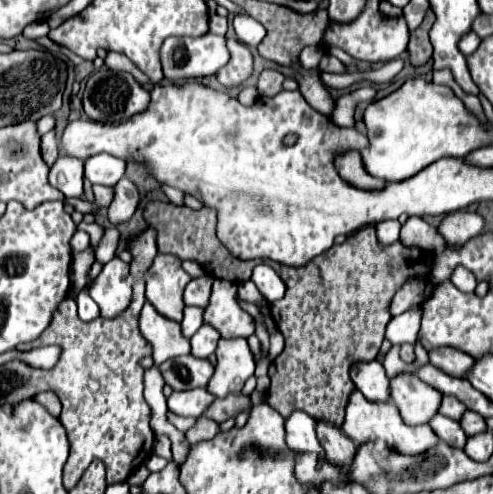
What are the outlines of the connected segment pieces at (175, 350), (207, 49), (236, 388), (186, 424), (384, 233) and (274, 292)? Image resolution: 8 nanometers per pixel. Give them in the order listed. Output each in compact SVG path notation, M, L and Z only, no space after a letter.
M148 301L140 313L140 331L154 349L152 359L156 365L190 353L190 341L182 335L180 323L162 317Z
M206 33L198 39L194 37L170 37L164 39L162 51L160 51L160 61L162 61L162 71L166 79L188 79L188 77L208 77L216 75L220 67L228 63L228 49L226 49L226 39L214 33Z
M220 339L216 347L216 371L208 391L216 397L240 393L244 381L254 375L254 359L246 339Z
M168 413L166 417L168 417L168 421L170 421L176 429L180 429L182 433L188 431L188 429L194 425L194 419L192 419L192 417L178 417L178 415L174 415L174 413Z
M384 221L376 225L378 229L378 239L384 245L390 245L394 241L398 241L398 231L400 231L400 223L398 221Z
M266 263L256 265L252 271L252 281L268 303L282 299L284 289L286 289L284 281L278 277L278 273L270 265L266 265Z

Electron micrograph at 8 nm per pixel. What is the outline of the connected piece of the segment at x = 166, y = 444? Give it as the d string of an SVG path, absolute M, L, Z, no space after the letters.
M156 437L156 443L154 443L154 453L172 461L172 453L170 453L170 439L168 437Z

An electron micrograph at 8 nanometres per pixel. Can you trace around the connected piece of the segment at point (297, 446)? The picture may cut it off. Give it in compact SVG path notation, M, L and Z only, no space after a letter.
M292 411L286 419L284 419L284 427L286 427L286 443L290 449L306 453L318 453L324 455L322 445L316 439L316 429L314 429L314 419L302 411Z

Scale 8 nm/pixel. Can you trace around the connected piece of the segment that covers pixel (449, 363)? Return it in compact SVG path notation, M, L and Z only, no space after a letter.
M438 347L438 349L430 351L428 361L430 361L430 365L434 365L454 377L464 377L466 371L474 365L474 359L470 355L466 355L458 349L452 349L452 347Z

